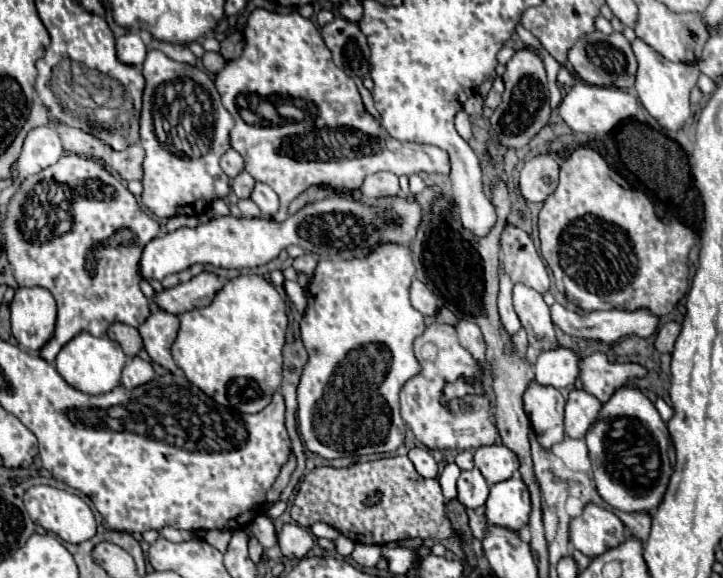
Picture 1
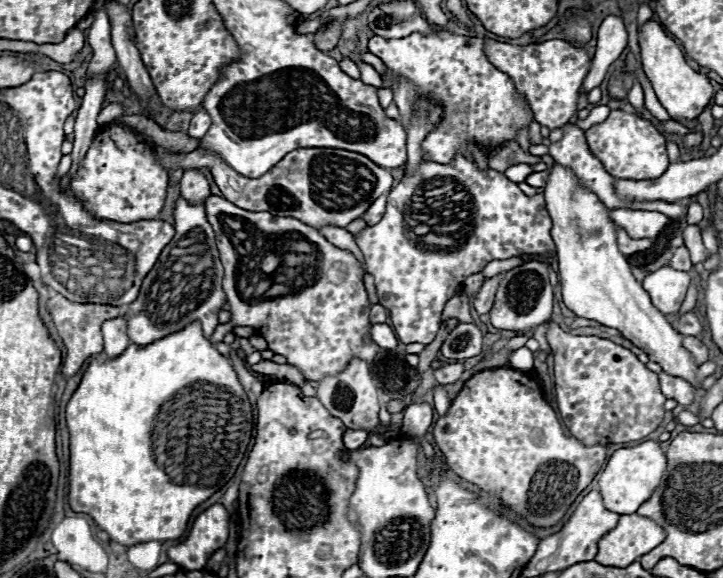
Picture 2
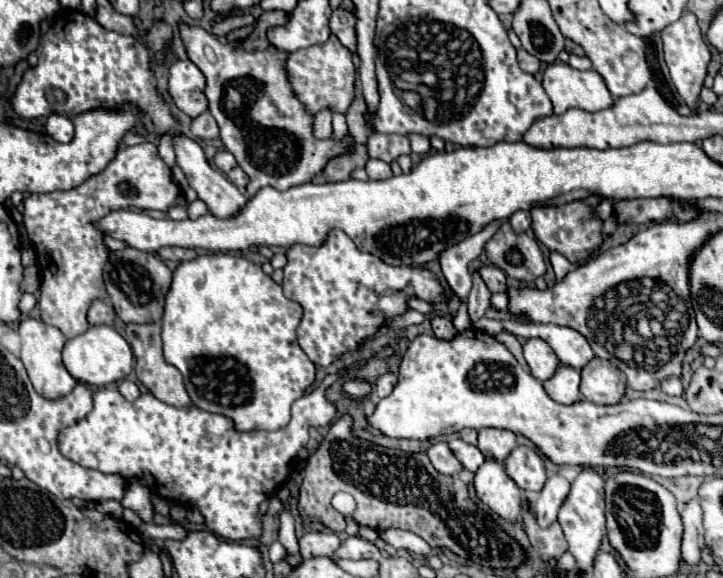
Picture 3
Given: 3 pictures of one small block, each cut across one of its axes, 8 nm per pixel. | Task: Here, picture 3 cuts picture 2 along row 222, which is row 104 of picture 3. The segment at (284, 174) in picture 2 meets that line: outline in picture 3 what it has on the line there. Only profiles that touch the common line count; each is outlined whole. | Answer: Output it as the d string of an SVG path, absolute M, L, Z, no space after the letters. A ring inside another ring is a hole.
M330 36L330 40L326 44L290 52L288 76L294 86L296 96L312 114L316 114L318 110L322 110L326 106L332 108L334 112L346 112L352 98L356 96L356 88L354 88L356 68L352 64L352 54L348 48L344 48L340 44L340 40L336 36Z

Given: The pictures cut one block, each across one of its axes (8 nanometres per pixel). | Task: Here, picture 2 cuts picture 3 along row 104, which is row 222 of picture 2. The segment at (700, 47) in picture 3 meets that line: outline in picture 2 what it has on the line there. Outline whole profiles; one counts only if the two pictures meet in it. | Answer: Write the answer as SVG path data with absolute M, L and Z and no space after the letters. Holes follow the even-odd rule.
M690 202L690 204L688 204L688 214L686 214L688 224L698 224L698 222L702 220L702 216L704 216L702 206L700 206L698 202Z

